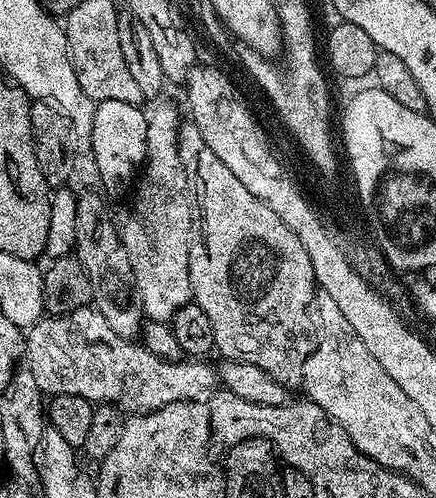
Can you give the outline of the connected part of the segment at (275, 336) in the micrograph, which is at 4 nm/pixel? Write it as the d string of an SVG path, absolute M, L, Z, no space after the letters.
M190 122L179 125L179 156L185 162L195 160L193 172L193 196L197 201L197 216L203 219L203 252L191 257L191 294L193 303L205 310L213 326L213 338L220 357L249 362L261 366L265 374L277 378L289 390L302 385L305 362L315 348L319 326L315 314L317 285L313 274L313 262L305 254L305 246L297 234L265 206L241 182L226 169L221 158L205 146L205 138L197 126Z

